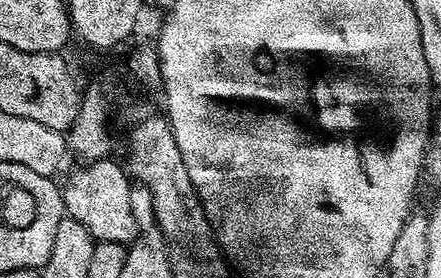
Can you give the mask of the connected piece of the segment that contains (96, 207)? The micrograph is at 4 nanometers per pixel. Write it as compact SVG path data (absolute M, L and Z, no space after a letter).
M116 159L90 160L77 166L69 176L69 189L64 189L65 214L75 218L75 222L87 226L94 241L119 242L130 245L137 236L135 214L131 202L134 185L124 167L116 164Z

